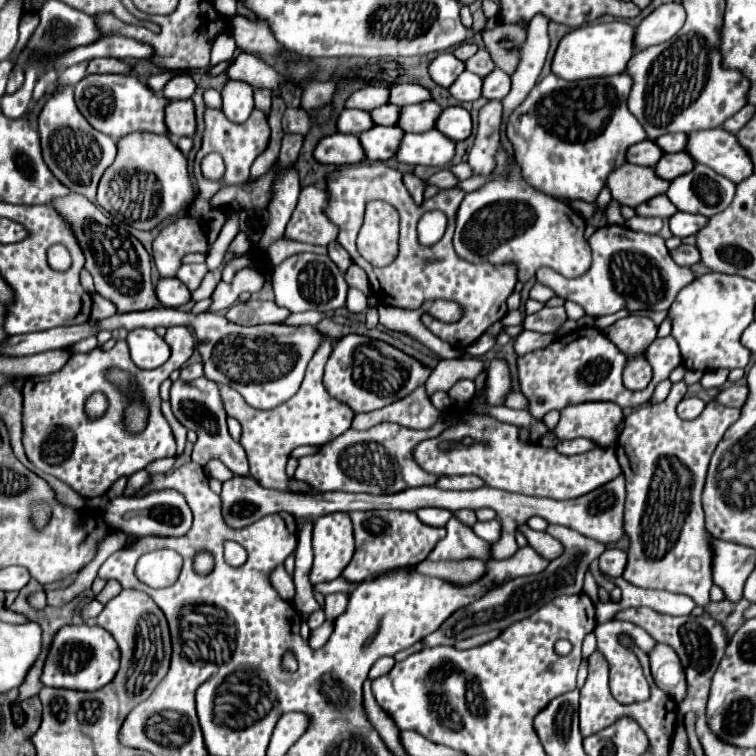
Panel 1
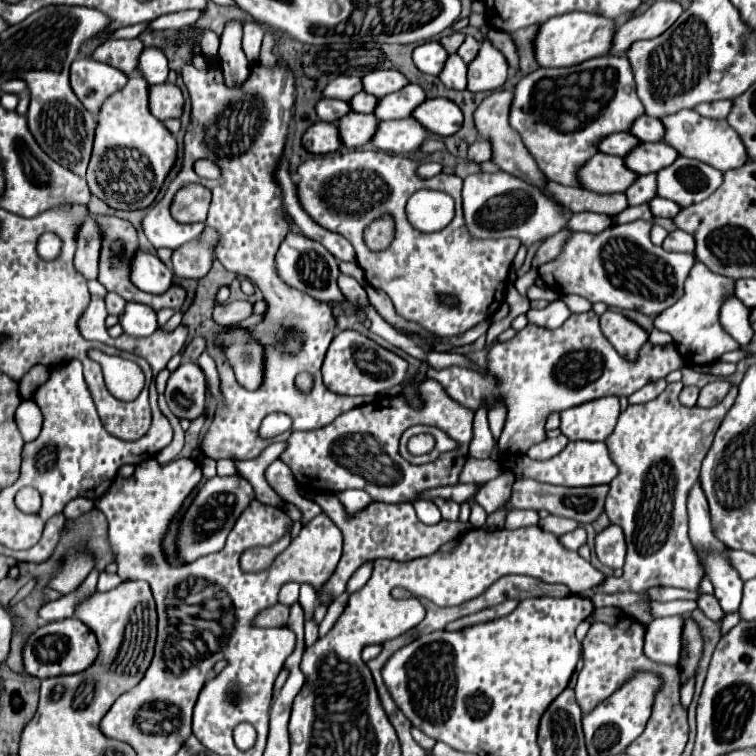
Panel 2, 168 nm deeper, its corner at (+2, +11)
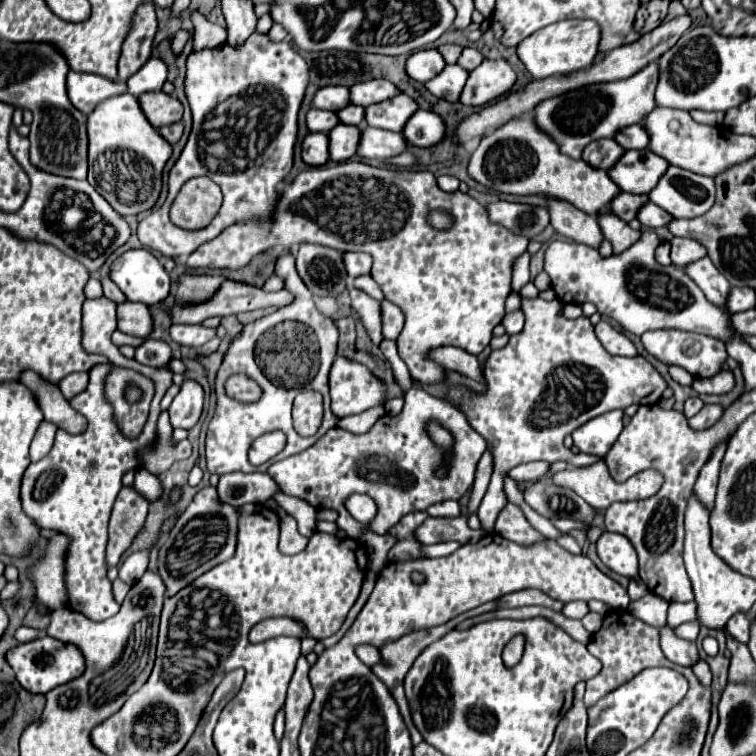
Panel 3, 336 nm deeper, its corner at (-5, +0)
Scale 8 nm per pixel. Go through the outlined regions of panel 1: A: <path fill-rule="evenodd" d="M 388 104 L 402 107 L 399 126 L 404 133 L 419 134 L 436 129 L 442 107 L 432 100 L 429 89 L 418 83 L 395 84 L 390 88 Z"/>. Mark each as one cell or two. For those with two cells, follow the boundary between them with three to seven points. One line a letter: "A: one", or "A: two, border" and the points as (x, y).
A: two, border (431, 100), (407, 104), (402, 108)

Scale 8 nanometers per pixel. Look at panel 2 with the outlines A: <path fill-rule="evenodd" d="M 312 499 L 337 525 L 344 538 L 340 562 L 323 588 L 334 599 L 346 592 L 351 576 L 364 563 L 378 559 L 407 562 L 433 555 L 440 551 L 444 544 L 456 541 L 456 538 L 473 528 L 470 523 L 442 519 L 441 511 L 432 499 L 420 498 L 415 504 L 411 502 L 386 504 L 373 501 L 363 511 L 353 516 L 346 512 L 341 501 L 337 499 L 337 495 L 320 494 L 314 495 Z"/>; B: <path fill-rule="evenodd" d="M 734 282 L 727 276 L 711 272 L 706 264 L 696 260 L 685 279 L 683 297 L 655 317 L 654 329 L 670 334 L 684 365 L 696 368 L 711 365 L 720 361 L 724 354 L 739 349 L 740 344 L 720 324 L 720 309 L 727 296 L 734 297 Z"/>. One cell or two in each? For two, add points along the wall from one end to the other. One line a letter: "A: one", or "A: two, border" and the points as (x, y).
A: two, border (415, 504), (415, 514), (424, 523), (434, 524), (441, 518)
B: one

